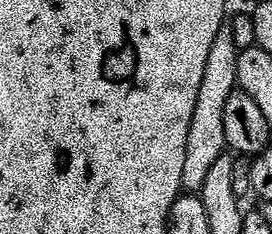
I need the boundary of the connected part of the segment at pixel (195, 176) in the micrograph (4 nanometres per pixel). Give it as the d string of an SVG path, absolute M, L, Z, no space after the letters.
M224 23L217 39L213 39L213 48L209 50L209 60L205 63L205 79L201 79L201 91L197 94L197 108L193 110L193 123L189 123L189 143L185 147L185 175L183 188L188 194L195 195L205 187L205 178L217 159L227 152L225 139L225 103L229 95L237 92L239 76L237 63L241 50L234 43L233 27Z

